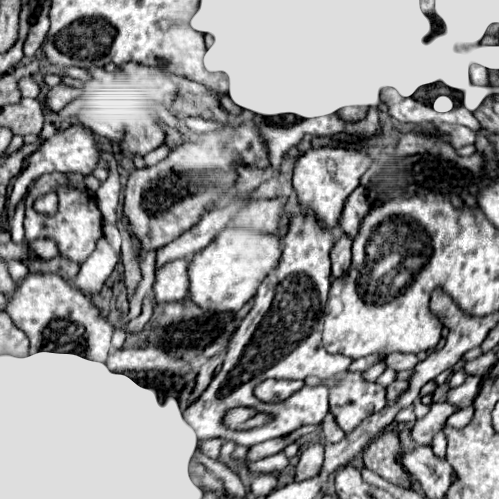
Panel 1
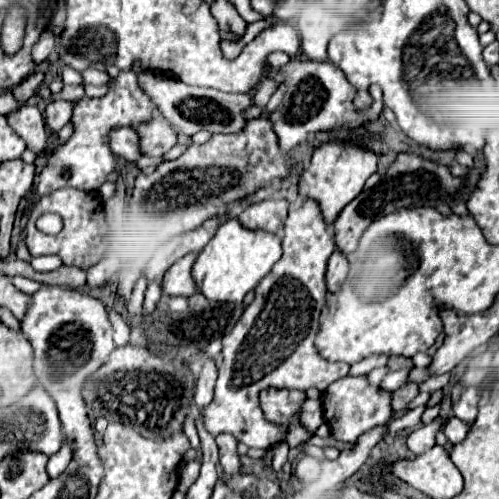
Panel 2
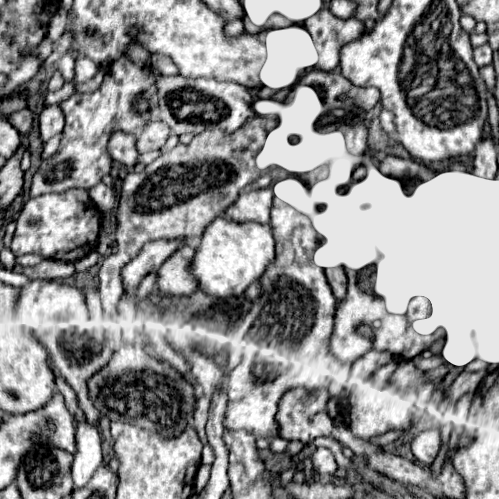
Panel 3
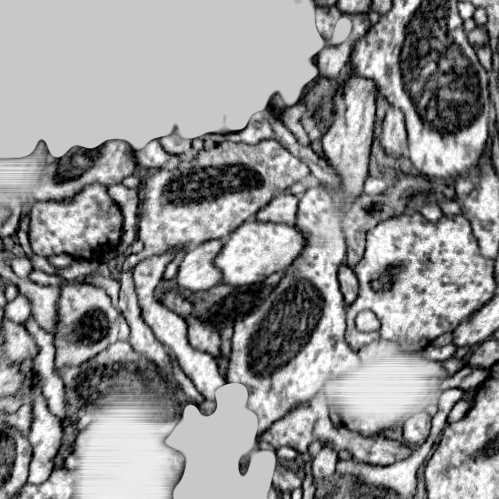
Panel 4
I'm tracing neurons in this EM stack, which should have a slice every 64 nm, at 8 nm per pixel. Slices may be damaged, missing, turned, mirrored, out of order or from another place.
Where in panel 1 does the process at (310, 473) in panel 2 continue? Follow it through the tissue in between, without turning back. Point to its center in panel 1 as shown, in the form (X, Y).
(310, 461)

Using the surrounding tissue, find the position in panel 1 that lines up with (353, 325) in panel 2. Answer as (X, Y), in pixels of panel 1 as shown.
(362, 321)

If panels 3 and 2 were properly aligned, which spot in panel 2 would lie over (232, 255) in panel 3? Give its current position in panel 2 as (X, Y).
(243, 258)

